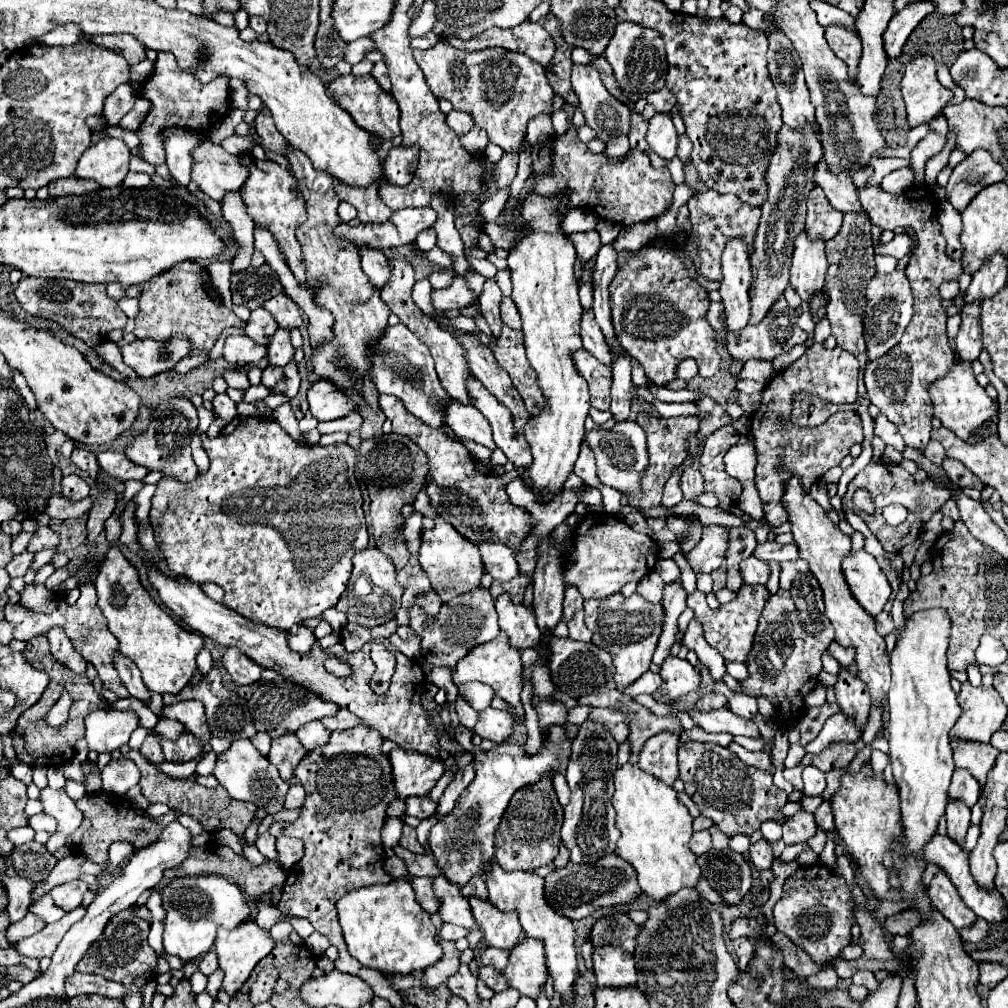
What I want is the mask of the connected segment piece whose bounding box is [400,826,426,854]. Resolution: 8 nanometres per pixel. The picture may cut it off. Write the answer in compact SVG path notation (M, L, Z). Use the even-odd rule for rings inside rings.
M404 826L404 828L402 828L400 846L402 846L402 848L408 848L408 850L414 852L414 854L424 854L424 852L426 852L426 850L420 846L420 842L416 840L416 830L410 828L410 826Z

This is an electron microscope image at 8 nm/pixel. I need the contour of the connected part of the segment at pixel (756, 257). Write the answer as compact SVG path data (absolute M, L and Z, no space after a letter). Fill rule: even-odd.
M790 128L780 130L776 154L772 156L772 162L766 172L768 200L760 206L762 218L754 240L754 252L750 254L750 264L752 264L750 324L758 324L766 316L768 308L776 302L776 296L784 294L784 288L788 286L792 240L798 236L798 232L804 230L806 198L814 188L812 168L816 168L816 162L820 158L822 158L822 144L816 140L816 136L800 136L800 132L790 132ZM784 144L796 144L796 148L784 148Z

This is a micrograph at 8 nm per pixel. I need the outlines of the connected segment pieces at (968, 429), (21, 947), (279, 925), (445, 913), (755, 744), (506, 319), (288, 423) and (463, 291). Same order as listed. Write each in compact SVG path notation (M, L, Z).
M956 360L956 364L948 370L946 376L938 378L936 384L930 384L928 392L930 392L932 404L934 404L934 416L938 416L942 420L942 424L946 428L950 428L962 440L968 440L970 444L974 444L976 440L994 436L998 432L996 402L990 400L986 390L976 382L970 362Z
M78 906L76 910L64 914L58 922L48 924L42 932L38 932L36 936L30 936L28 940L22 940L20 944L16 944L16 950L24 956L32 956L32 958L44 958L44 956L52 956L52 952L56 950L56 944L62 940L62 936L68 932L68 928L72 924L76 924L78 920L82 920L86 914L84 906Z
M278 920L278 922L272 926L272 930L270 930L270 934L272 934L272 938L274 938L276 942L288 940L288 934L290 934L290 932L292 932L292 926L290 926L288 920Z
M434 878L434 892L440 898L440 916L444 922L464 926L464 928L478 928L468 898L460 894L460 888L456 884L450 884L446 878Z
M735 736L733 741L749 751L761 751L766 746L766 742L762 737L753 739L745 736Z
M502 298L500 310L502 310L502 322L514 330L520 330L520 314L518 314L518 310L510 298Z
M286 402L286 404L280 404L280 406L274 410L274 420L276 420L294 440L304 442L304 436L302 436L300 428L298 428L298 420L296 420L296 416L294 416L294 412L292 412L292 408L290 408L288 402Z
M456 276L456 282L446 290L432 292L432 304L440 310L454 310L454 308L468 308L478 302L478 296L468 288L462 276Z

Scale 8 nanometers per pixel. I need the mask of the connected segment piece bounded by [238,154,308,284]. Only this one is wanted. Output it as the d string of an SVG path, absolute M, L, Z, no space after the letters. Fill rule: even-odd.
M242 154L238 156L240 164L248 168L248 178L240 188L240 196L248 208L248 214L252 216L252 220L264 228L268 228L276 240L280 240L280 248L284 248L284 256L288 260L288 266L292 268L292 274L296 276L296 280L300 280L300 284L308 284L306 278L306 264L304 264L304 256L300 250L300 242L296 240L296 224L300 224L300 220L304 220L304 204L300 204L300 200L296 200L296 192L292 192L292 174L270 160L256 160L250 154Z

